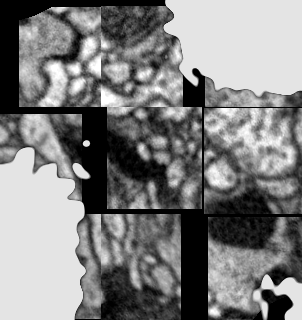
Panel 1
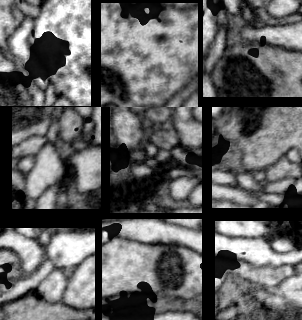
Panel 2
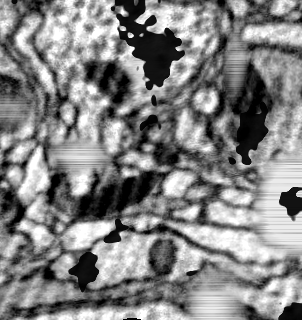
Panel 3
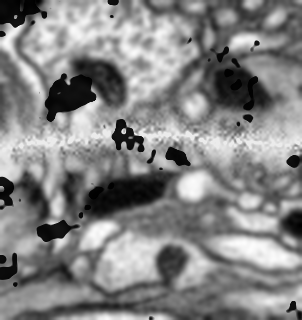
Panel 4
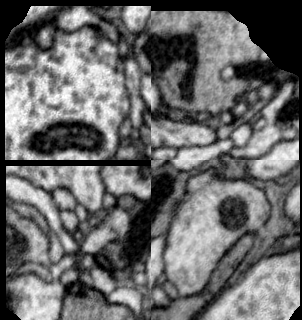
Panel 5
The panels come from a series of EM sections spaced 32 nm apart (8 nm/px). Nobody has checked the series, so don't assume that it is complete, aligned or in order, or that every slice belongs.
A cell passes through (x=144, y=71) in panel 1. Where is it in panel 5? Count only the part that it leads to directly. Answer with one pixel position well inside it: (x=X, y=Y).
(x=65, y=199)

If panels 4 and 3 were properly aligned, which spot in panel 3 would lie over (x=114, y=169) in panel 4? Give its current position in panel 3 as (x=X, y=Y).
(x=105, y=174)

